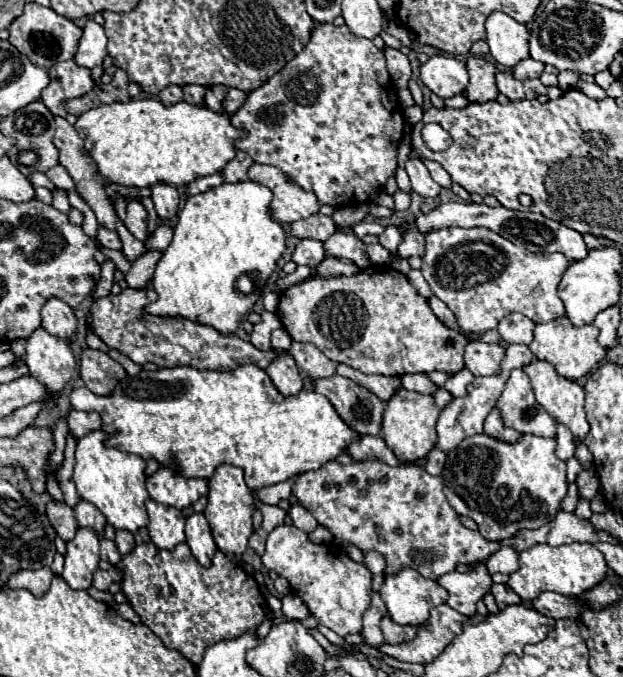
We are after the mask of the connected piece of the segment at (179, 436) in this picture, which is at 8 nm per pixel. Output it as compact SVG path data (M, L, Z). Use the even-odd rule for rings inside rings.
M254 364L228 372L184 366L160 368L156 372L142 370L140 374L126 376L120 384L116 384L114 394L110 396L96 396L88 388L74 388L70 394L70 404L74 410L94 410L102 416L102 428L110 434L108 446L138 454L144 460L156 458L162 466L168 464L168 458L174 454L182 466L182 474L188 478L208 480L216 466L232 464L244 470L250 490L286 482L308 470L318 470L362 438L338 416L326 396L314 390L300 390L294 396L282 396L270 376Z

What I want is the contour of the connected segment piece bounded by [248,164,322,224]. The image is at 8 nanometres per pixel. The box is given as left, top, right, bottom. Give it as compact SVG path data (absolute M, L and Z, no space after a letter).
M254 164L248 170L248 178L252 182L264 184L272 190L272 212L276 220L284 224L292 224L300 218L308 218L312 214L320 212L320 202L314 192L308 192L294 184L280 168L276 166L264 166L264 164Z

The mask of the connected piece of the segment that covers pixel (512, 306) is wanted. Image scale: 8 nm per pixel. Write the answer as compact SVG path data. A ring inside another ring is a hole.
M440 228L426 234L422 274L466 332L484 334L510 312L520 312L536 324L564 316L558 284L568 264L564 254L528 252L488 228Z

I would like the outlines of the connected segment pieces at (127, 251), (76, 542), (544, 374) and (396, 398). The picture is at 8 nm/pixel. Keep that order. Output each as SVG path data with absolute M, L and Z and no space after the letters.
M56 116L56 134L54 134L54 144L56 144L58 152L60 152L60 164L68 170L70 178L74 180L76 190L78 190L78 196L80 196L80 198L82 198L82 200L92 208L92 212L96 214L98 224L104 226L104 228L108 228L108 230L114 230L114 232L120 236L120 240L122 240L122 254L126 256L126 260L134 262L134 260L138 260L142 254L146 254L144 242L136 240L136 238L128 232L128 228L124 226L124 222L118 218L114 206L112 206L112 200L110 200L110 196L108 196L106 190L104 190L104 178L100 176L98 166L94 164L94 160L90 158L90 154L84 150L84 140L80 138L80 134L74 130L72 124L68 124L64 118L58 118L58 116Z
M78 528L76 538L68 542L62 578L76 590L88 590L92 574L98 568L100 538L92 528Z
M532 360L530 364L524 366L524 372L530 376L532 380L532 388L536 394L536 400L542 404L542 408L556 420L566 424L572 434L576 444L584 438L584 434L588 432L588 422L586 422L586 414L584 414L584 388L580 384L576 384L570 378L564 378L556 372L554 364L546 362L546 360Z
M398 388L394 396L386 402L386 410L382 418L382 432L388 448L392 448L392 452L396 452L400 460L416 460L416 456L426 456L438 442L438 434L436 434L438 414L440 414L440 406L434 402L430 394Z

